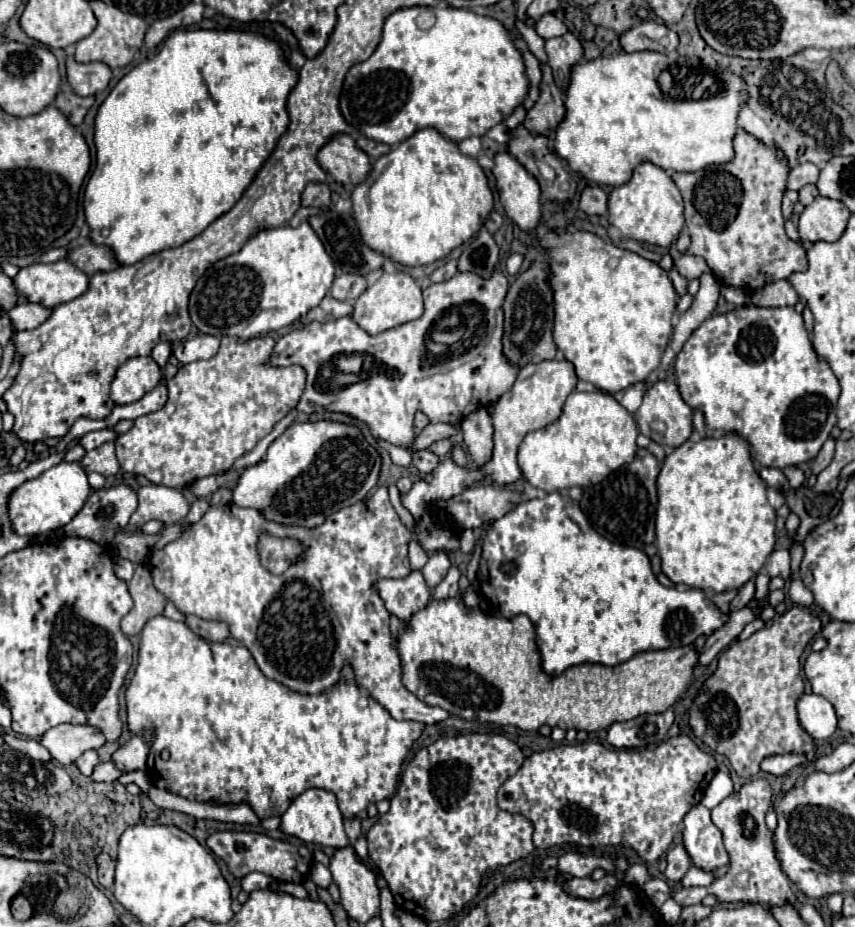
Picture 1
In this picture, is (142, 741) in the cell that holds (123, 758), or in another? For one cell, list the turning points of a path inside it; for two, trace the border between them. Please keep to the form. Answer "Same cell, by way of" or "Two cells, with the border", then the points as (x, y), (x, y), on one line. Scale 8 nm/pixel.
Same cell, by way of (131, 747)

